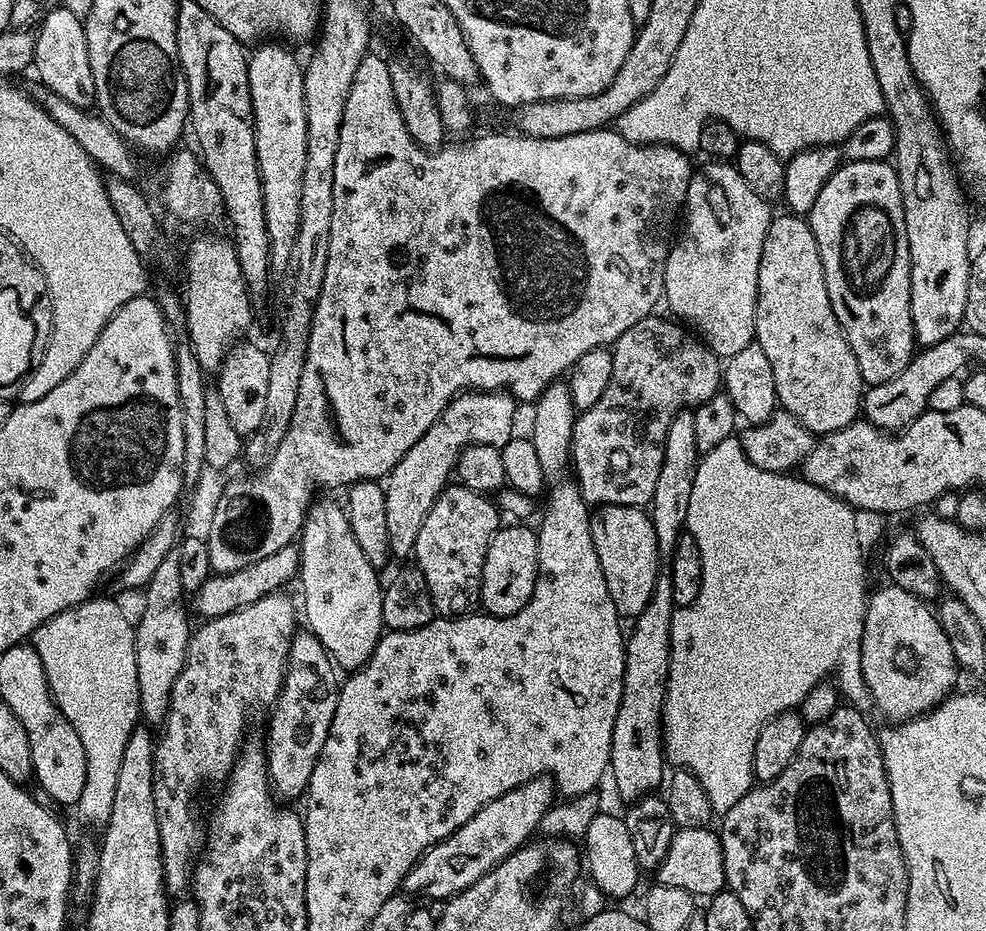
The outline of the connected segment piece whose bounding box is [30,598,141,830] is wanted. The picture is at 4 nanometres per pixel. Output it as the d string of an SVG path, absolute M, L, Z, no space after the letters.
M89 598L76 608L67 608L62 614L50 618L30 637L30 643L36 649L38 658L42 658L42 666L46 670L48 685L52 691L52 696L56 700L56 705L62 710L66 722L78 730L78 738L82 738L82 750L86 750L86 783L82 786L82 798L74 805L75 811L80 811L80 816L88 824L93 824L96 830L103 829L110 818L110 810L114 810L114 790L118 783L118 769L122 762L122 753L126 751L126 742L130 742L130 734L138 727L138 721L141 719L139 706L139 686L138 669L135 662L135 632L133 621L128 621L128 616L112 600L96 600Z

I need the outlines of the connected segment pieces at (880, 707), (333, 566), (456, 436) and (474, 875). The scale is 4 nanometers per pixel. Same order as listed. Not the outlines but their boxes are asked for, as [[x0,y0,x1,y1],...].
[[860,583,958,722],[298,499,386,670],[386,390,518,556],[402,776,558,902]]

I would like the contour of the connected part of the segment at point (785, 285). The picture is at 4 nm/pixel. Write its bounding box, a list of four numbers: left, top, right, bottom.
[755,214,866,434]

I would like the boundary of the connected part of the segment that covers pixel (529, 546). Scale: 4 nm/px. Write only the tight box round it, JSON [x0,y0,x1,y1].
[480,522,538,616]

